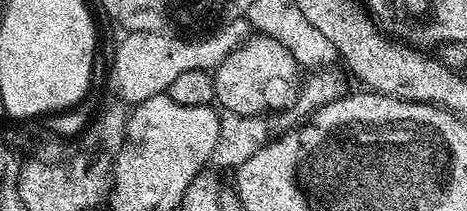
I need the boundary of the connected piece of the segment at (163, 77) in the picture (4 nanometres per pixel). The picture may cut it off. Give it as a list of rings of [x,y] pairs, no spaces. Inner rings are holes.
[[[245,17],[227,18],[218,28],[201,37],[186,38],[151,31],[131,31],[123,34],[122,44],[114,51],[114,83],[118,86],[117,98],[127,105],[137,105],[152,98],[153,95],[169,92],[172,81],[176,81],[176,77],[180,77],[180,73],[184,73],[187,69],[204,69],[213,72],[214,68],[220,66],[228,57],[228,53],[235,51],[241,43],[251,38],[251,35],[251,23]]]

